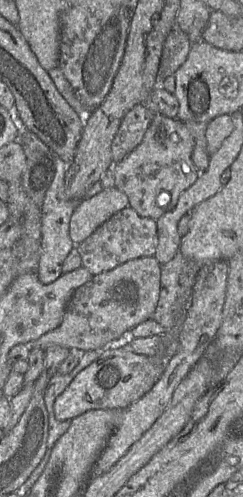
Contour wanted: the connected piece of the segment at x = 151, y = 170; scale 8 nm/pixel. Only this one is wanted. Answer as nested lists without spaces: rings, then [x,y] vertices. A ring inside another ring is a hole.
[[[160,113],[153,116],[141,143],[122,161],[112,165],[115,187],[123,192],[129,207],[141,217],[157,220],[177,204],[180,194],[198,178],[192,161],[194,141],[184,122]]]

